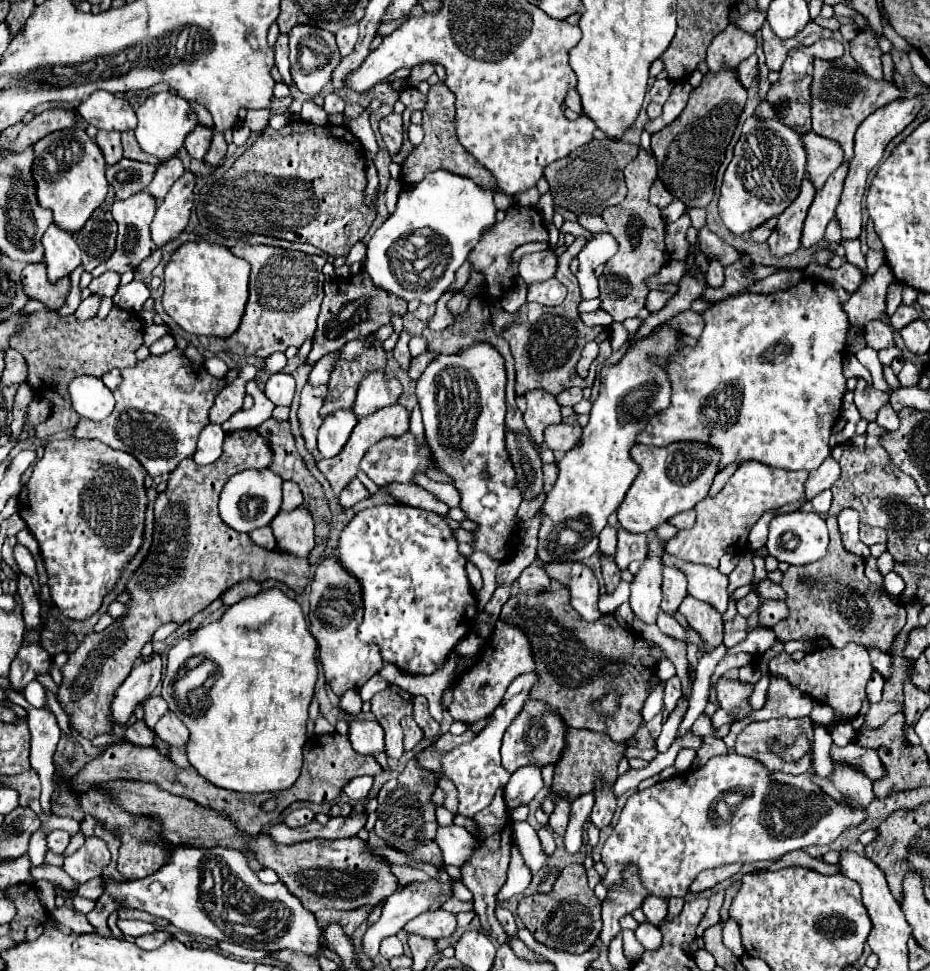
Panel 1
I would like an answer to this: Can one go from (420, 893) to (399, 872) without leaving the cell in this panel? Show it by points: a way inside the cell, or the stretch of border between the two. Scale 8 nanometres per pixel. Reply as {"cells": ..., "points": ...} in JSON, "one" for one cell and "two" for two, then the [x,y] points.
{"cells":"two","points":[[399,889],[406,889],[408,885],[414,885],[414,883],[425,883],[433,880]]}

